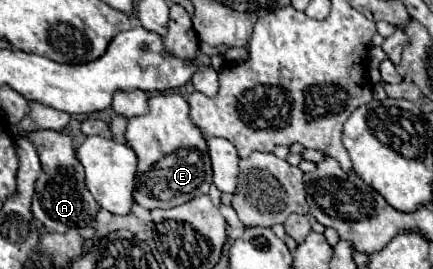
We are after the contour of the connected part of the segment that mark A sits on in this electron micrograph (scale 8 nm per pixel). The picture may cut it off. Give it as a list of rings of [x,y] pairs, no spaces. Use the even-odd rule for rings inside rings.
[[[22,131],[20,137],[28,137],[34,143],[38,157],[40,157],[40,163],[42,163],[42,175],[36,181],[36,193],[32,199],[34,217],[50,233],[66,233],[68,229],[94,225],[94,219],[96,219],[100,205],[96,203],[92,193],[86,189],[84,167],[76,159],[74,139],[62,131],[32,131],[32,133]]]

